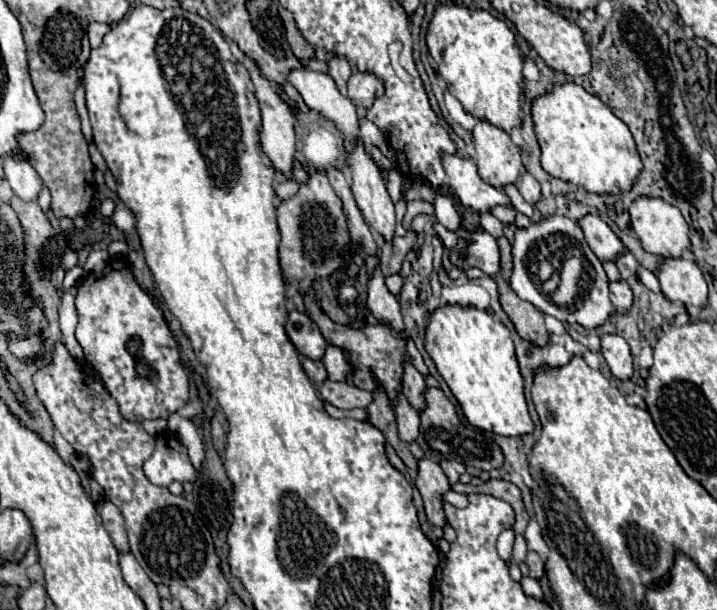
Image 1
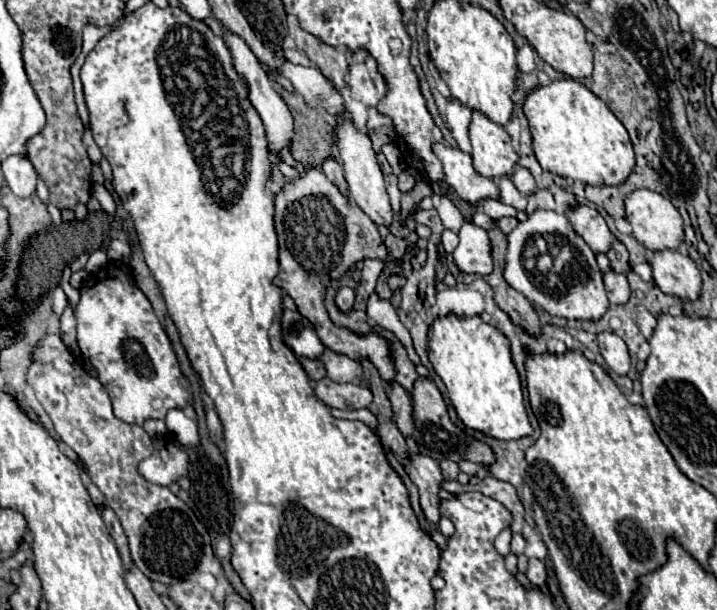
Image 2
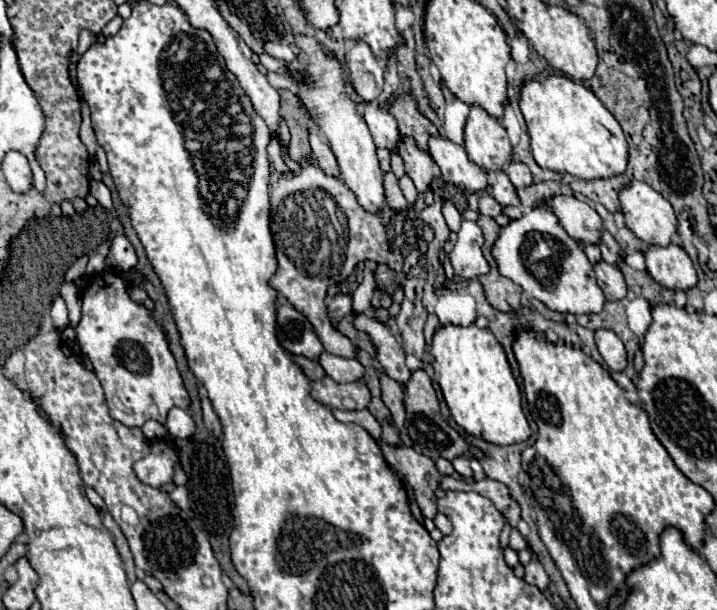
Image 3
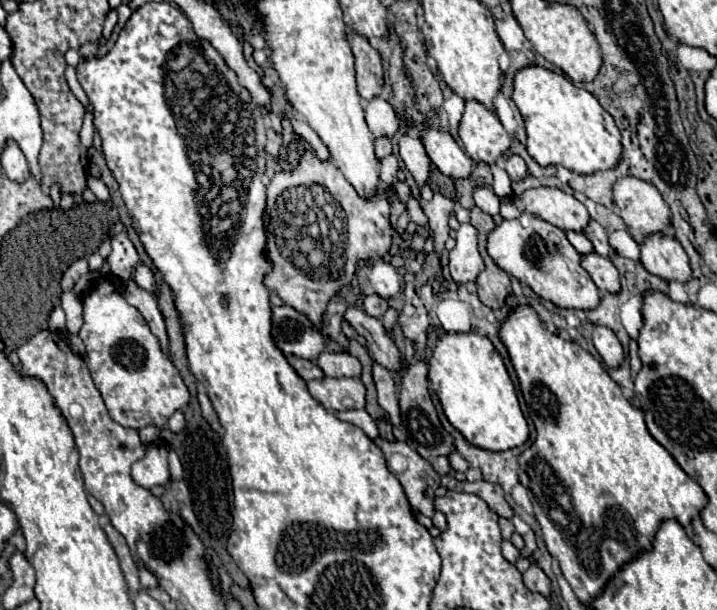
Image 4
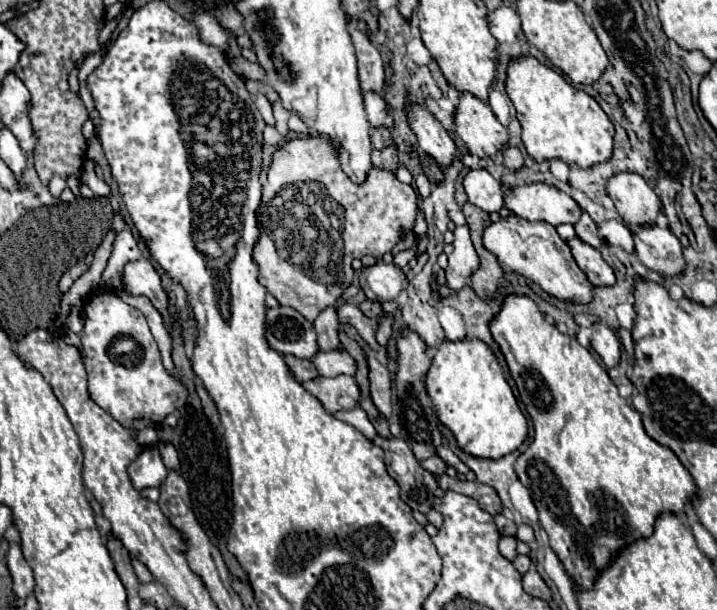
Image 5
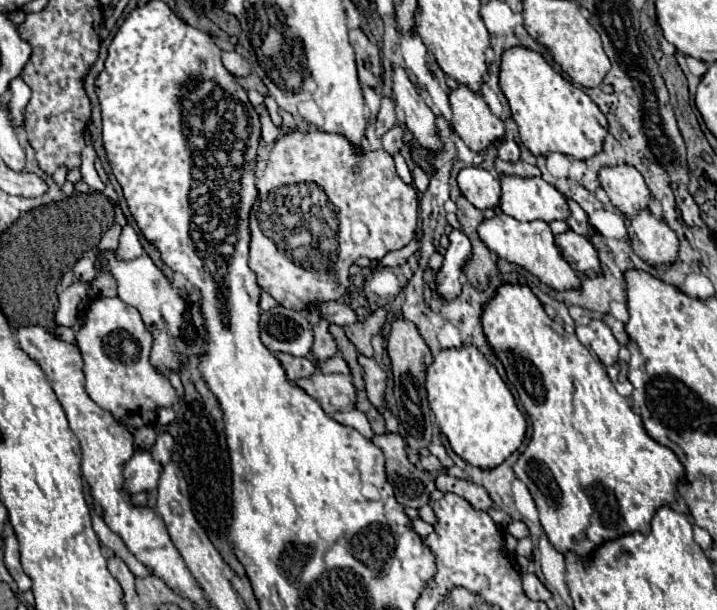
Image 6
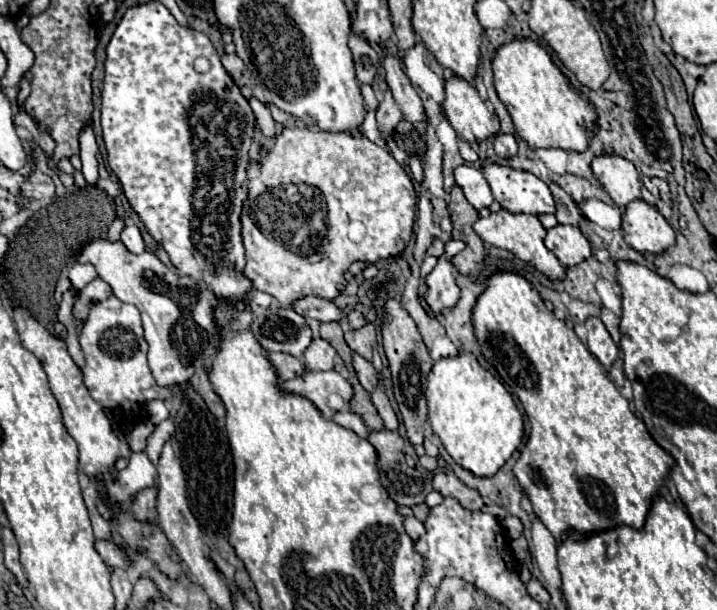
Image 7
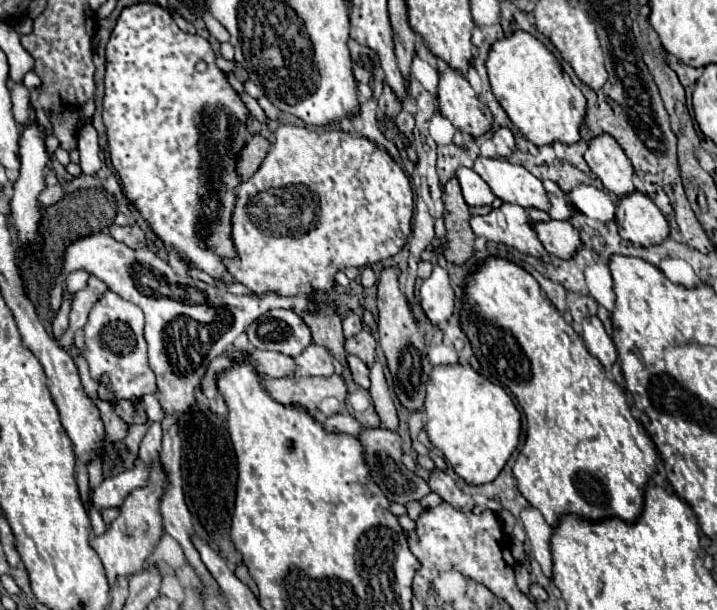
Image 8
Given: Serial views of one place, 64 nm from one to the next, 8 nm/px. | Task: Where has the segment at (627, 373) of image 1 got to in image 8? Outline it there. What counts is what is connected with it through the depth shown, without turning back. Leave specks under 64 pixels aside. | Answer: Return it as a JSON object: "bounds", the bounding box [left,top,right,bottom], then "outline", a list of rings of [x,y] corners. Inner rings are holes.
{"bounds":[582,316,618,370],"outline":[[[588,316],[588,318],[584,318],[582,328],[584,328],[584,330],[582,330],[582,338],[584,338],[584,342],[586,342],[588,352],[590,352],[592,356],[596,356],[606,370],[610,370],[612,364],[616,362],[616,356],[618,356],[618,354],[616,354],[614,342],[612,342],[612,338],[608,336],[608,332],[604,330],[602,322],[600,322],[596,316]]]}

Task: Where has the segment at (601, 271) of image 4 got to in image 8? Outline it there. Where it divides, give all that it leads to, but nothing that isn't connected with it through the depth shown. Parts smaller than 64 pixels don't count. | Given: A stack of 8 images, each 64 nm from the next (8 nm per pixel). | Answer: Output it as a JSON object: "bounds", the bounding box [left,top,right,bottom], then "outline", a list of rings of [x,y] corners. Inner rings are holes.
{"bounds":[532,220,580,258],"outline":[[[562,220],[532,222],[532,228],[538,240],[542,242],[542,246],[554,256],[568,258],[580,246],[580,236],[576,236],[576,230],[568,222]]]}

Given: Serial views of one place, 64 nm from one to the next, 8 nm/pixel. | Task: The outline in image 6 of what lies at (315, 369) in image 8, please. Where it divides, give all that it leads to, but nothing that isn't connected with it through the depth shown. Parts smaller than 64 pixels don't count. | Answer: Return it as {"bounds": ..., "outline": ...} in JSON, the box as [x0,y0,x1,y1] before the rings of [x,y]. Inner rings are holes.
{"bounds":[310,320,338,364],"outline":[[[320,320],[320,324],[314,328],[314,346],[310,350],[310,358],[312,358],[312,362],[320,364],[320,362],[330,360],[336,352],[338,352],[338,348],[328,332],[328,322]]]}

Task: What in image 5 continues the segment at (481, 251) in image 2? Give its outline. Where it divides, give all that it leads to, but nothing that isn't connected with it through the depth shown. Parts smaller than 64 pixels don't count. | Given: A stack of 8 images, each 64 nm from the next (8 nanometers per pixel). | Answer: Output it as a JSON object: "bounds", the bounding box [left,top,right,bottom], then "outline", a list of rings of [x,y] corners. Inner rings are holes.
{"bounds":[446,226,478,292],"outline":[[[458,226],[454,230],[454,250],[448,254],[448,268],[446,268],[446,280],[448,288],[458,292],[466,282],[466,276],[470,276],[478,268],[478,254],[472,246],[468,226]]]}

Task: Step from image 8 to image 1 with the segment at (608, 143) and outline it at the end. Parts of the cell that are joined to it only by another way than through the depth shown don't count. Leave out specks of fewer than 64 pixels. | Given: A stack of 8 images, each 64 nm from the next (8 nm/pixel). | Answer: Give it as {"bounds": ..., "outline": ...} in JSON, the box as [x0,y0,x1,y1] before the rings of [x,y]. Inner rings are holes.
{"bounds":[630,196,690,256],"outline":[[[638,196],[632,204],[630,204],[630,226],[636,232],[638,240],[642,242],[642,248],[650,254],[656,256],[680,256],[684,250],[690,248],[690,238],[688,238],[688,224],[682,218],[680,210],[672,204],[668,204],[662,198],[650,198],[650,196]]]}

